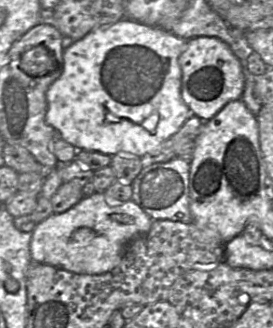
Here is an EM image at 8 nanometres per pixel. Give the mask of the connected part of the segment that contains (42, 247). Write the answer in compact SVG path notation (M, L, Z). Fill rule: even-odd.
M96 192L69 210L36 224L30 242L31 259L76 274L104 274L119 265L128 243L147 234L152 223L153 219L131 199L110 206L104 193Z

